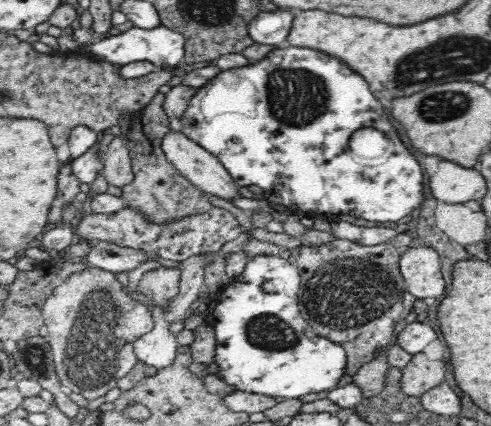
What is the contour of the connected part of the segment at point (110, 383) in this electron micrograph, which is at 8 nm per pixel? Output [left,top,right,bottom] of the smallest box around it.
[42,268,154,402]

